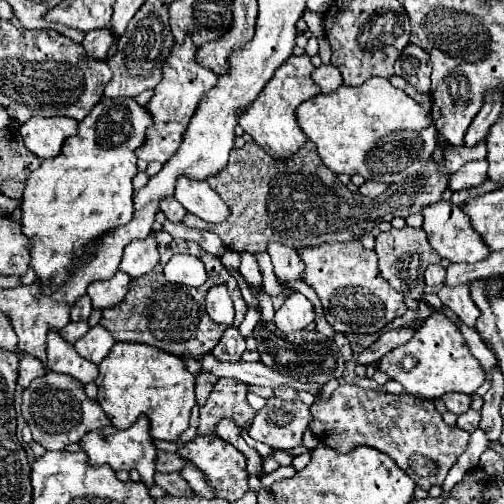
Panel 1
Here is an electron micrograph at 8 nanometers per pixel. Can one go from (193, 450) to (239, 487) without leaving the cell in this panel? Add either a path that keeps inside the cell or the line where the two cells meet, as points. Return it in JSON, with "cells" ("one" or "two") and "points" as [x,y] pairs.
{"cells":"one","points":[[216,472]]}

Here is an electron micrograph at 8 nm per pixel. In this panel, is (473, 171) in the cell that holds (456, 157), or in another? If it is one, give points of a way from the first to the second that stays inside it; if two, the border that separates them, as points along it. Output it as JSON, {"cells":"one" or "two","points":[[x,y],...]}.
{"cells":"two","points":[[449,175],[452,175],[454,174],[454,172],[457,172],[464,164],[467,164],[468,162],[486,159]]}

